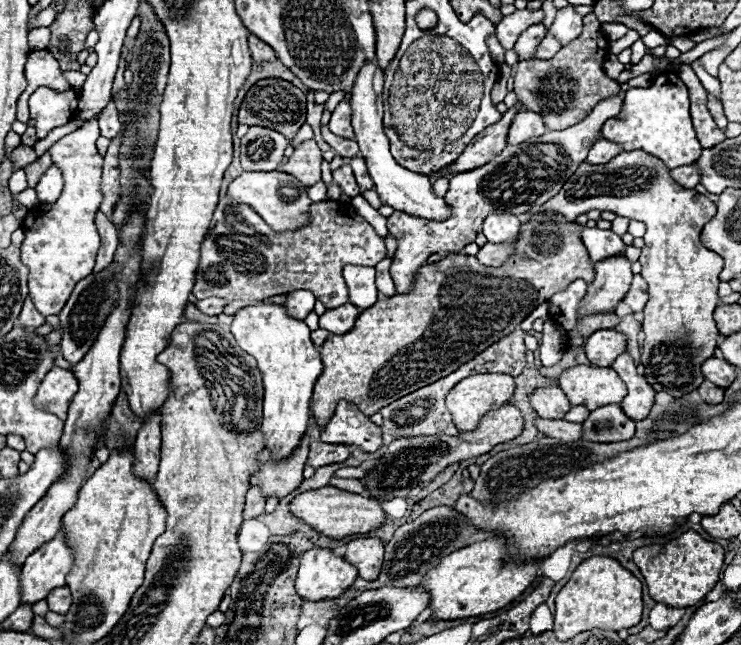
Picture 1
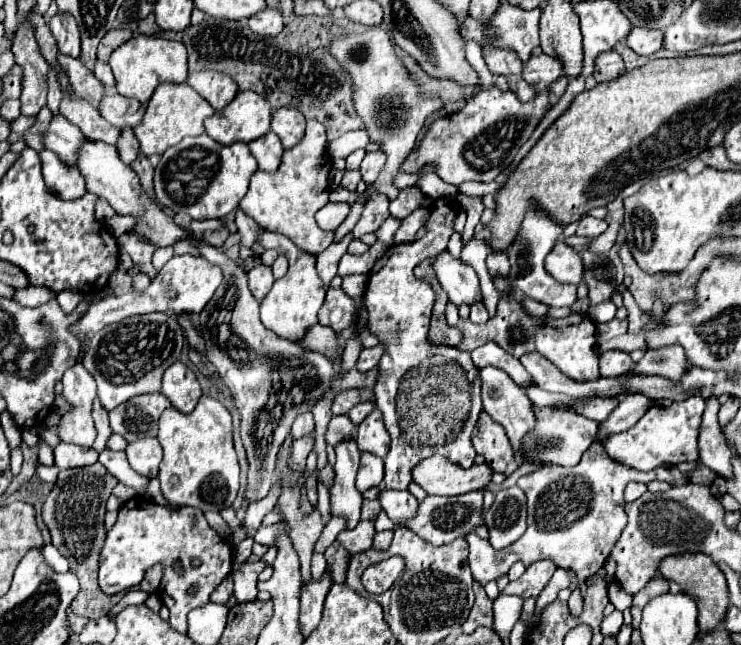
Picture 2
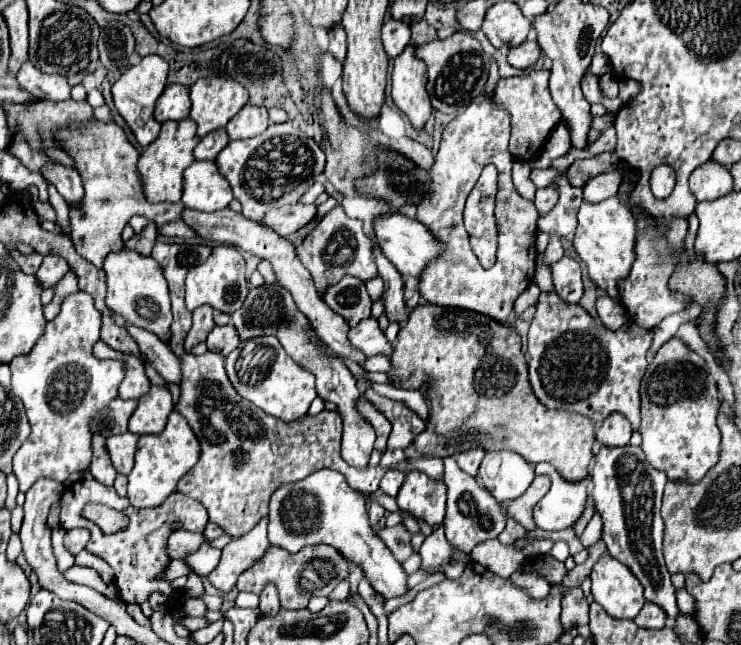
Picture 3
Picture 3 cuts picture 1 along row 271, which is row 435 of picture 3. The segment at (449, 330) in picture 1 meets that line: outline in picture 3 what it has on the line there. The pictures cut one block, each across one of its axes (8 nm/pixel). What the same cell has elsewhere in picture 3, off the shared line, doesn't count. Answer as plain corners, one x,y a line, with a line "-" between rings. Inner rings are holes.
420,304
410,312
406,324
400,328
390,360
392,370
388,372
388,376
398,388
416,390
420,388
420,384
432,380
432,390
428,394
432,400
432,414
426,430
414,440
414,448
420,454
434,454
442,458
482,444
486,450
514,450
530,464
548,462
568,482
582,482
584,478
588,478
594,444
594,424
580,414
548,410
542,402
538,402
528,382
528,364
520,350
520,334
514,326
500,324
486,314
464,308

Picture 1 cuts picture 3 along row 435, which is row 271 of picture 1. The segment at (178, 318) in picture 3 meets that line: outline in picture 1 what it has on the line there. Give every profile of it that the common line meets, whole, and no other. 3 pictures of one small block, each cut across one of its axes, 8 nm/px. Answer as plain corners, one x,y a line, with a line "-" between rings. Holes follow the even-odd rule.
222,198
214,210
210,234
202,240
200,264
196,268
196,284
192,288
192,294
196,298
216,296
232,302
232,300
266,300
270,296
294,290
312,290
314,296
324,302
326,308
338,308
346,304
348,290
344,286
342,268
346,264
376,266
386,256
386,240
378,236
376,230
362,218
348,218
348,216
360,216
356,208
348,202
334,202
334,200
314,202
308,208
308,216
310,216
308,226
290,232
272,232
270,226
266,226
264,220
252,208

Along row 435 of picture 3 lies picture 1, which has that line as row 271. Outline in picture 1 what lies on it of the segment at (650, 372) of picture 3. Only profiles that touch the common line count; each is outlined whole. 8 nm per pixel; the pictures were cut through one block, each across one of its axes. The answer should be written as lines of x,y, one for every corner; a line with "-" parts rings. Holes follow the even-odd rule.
622,152
612,158
608,164
592,166
582,162
574,176
562,186
552,200
542,204
540,212
554,210
562,214
566,220
574,222
580,214
588,210
610,210
618,216
634,218
646,224
646,233
643,237
644,248
640,256
642,264
642,278
648,282
648,302
644,306
644,344
642,344
642,364
646,366
646,378
656,392
666,392
674,398
686,396
688,392
696,390
704,376
700,372
702,360
710,358
718,346
718,328
714,322
714,308
718,306
718,274
722,272
724,260
710,248
700,242
700,232
704,224
716,216
716,204
706,196
698,194
696,190
688,190
678,186
670,178
670,170
658,160
656,156
648,156
646,152

